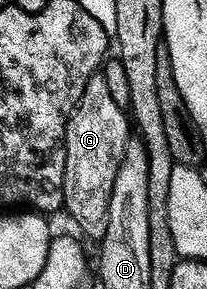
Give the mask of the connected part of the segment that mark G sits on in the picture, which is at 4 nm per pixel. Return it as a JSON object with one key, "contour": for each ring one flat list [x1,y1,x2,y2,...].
{"contour":[[103,74,92,75,90,81,86,81,86,89,82,89,78,105,70,113,64,138,66,169,62,177,63,210,68,211,69,217,80,226,81,236,89,235,94,241,100,241,106,233,111,190,129,138,130,119,125,108,114,101]]}

